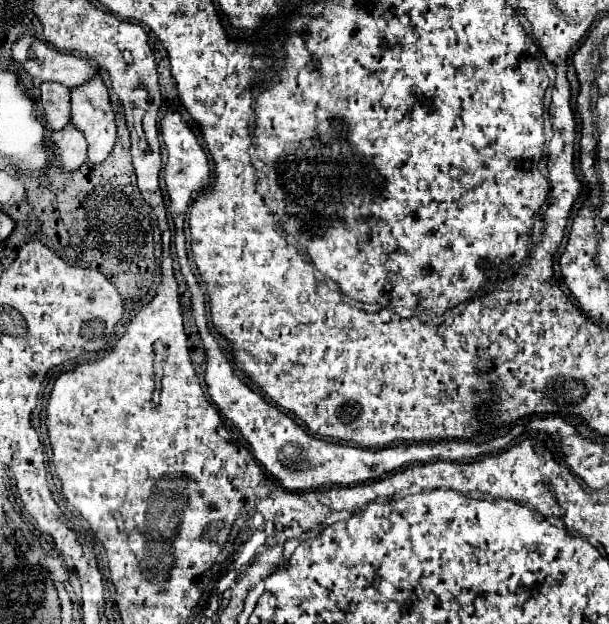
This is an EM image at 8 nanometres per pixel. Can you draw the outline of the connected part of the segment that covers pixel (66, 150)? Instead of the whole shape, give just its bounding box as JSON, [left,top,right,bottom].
[51,124,87,172]

